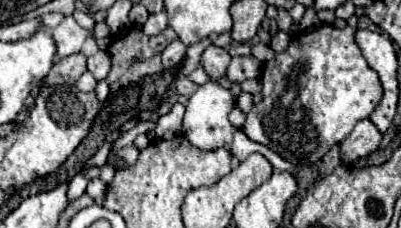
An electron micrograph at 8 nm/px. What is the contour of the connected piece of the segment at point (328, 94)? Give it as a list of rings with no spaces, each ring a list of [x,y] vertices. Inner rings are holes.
[[[322,24],[314,32],[302,32],[290,40],[290,46],[276,54],[270,62],[262,68],[262,102],[252,106],[248,112],[244,134],[268,146],[280,158],[298,164],[308,166],[316,164],[334,144],[340,144],[354,128],[356,122],[368,118],[372,110],[378,106],[382,98],[382,84],[378,80],[378,74],[366,64],[360,48],[354,42],[354,28],[336,28],[330,24]]]

